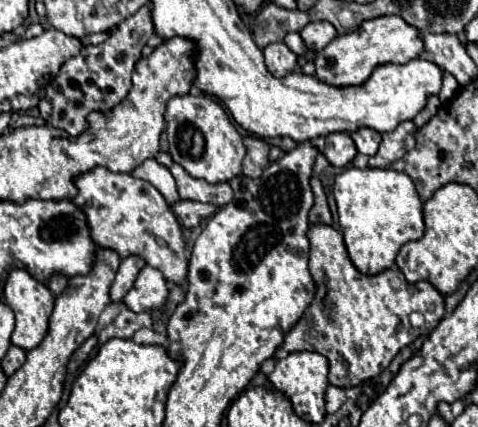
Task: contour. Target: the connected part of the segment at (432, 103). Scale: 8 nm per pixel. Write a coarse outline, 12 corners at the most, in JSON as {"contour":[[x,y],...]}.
{"contour":[[429,96],[425,108],[413,119],[419,130],[441,107]]}

